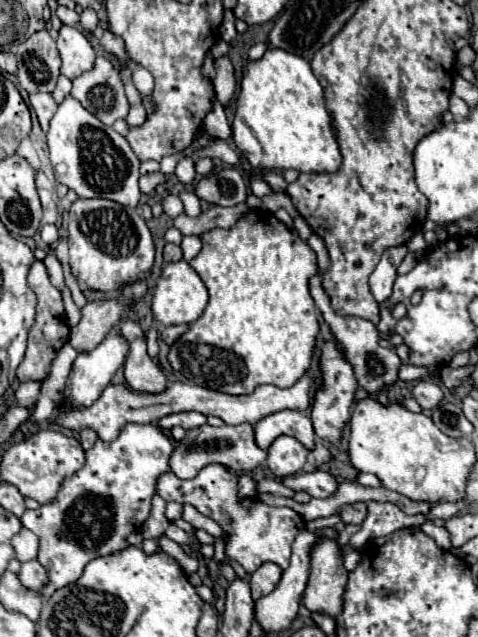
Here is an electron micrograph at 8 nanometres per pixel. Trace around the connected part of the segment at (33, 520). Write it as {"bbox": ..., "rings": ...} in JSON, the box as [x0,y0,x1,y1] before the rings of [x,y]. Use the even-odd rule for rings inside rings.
{"bbox":[21,424,173,596],"rings":[[[127,424],[113,442],[97,440],[93,448],[85,452],[83,468],[61,484],[61,490],[57,492],[57,498],[53,502],[41,506],[39,510],[25,510],[25,514],[21,516],[21,524],[41,538],[37,560],[49,572],[49,586],[41,590],[45,596],[51,596],[51,592],[55,592],[57,588],[73,584],[83,574],[87,562],[99,556],[117,554],[129,546],[129,534],[137,532],[151,514],[151,500],[157,494],[157,478],[171,470],[171,452],[173,444],[157,424]]]}

